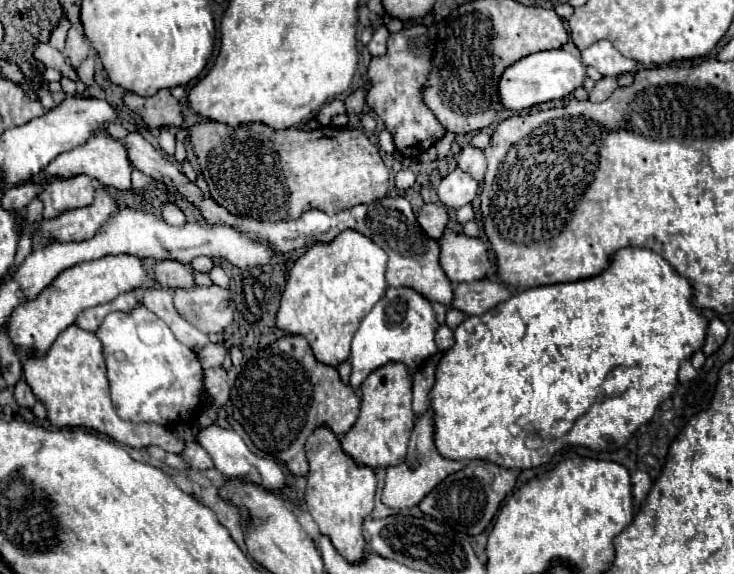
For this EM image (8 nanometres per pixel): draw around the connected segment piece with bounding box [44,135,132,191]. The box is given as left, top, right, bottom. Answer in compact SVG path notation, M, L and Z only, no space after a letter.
M94 135L92 139L88 139L88 143L84 143L84 147L74 147L72 151L60 153L44 169L46 177L70 179L72 175L88 175L90 179L96 179L100 185L120 189L120 191L130 191L130 171L132 171L132 165L128 161L126 147L122 145L122 141L104 137L104 135Z

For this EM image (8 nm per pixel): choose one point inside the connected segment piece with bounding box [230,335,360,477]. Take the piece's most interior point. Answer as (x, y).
(282, 394)

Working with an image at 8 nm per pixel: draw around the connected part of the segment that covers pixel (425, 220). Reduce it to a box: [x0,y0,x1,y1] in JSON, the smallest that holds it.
[418,203,448,241]

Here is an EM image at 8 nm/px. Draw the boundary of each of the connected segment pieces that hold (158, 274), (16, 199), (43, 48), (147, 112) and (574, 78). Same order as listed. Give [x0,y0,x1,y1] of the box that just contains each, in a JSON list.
[[154,261,194,289],[2,183,42,209],[34,43,78,81],[124,89,182,129],[498,49,586,111]]

